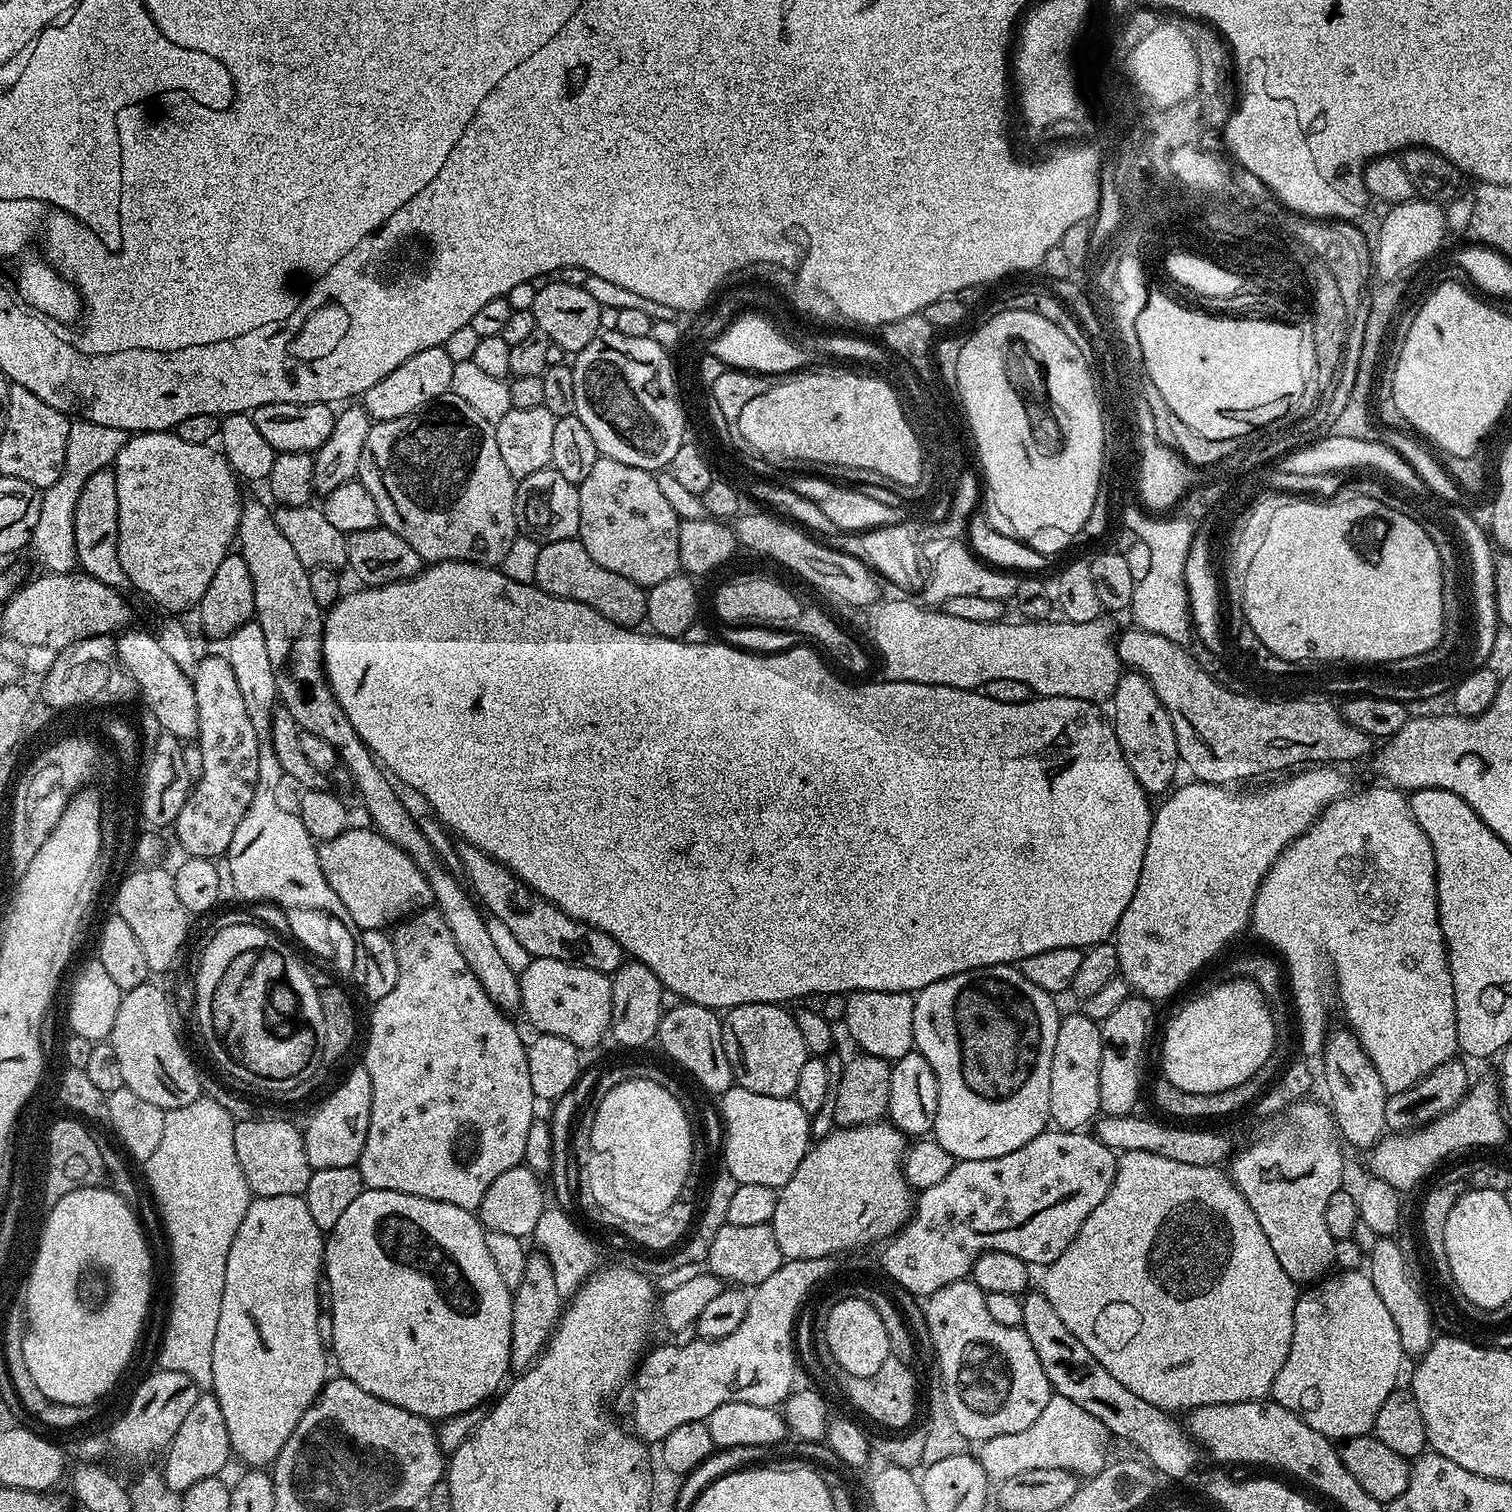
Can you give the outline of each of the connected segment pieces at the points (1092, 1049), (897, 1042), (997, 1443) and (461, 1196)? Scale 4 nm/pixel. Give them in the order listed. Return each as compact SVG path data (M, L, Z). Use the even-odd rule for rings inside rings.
M1076 1010L1063 1017L1058 1026L1058 1042L1054 1042L1054 1062L1050 1062L1051 1123L1060 1130L1084 1130L1097 1119L1098 1070L1102 1066L1100 1024Z
M858 992L848 996L842 1021L852 1040L866 1056L877 1056L889 1062L903 1058L914 1048L914 996L910 992Z
M1050 1406L1042 1410L1042 1414L1034 1418L1033 1424L1026 1426L1026 1430L1018 1430L1018 1434L998 1434L998 1438L979 1441L977 1448L980 1449L975 1449L974 1455L982 1470L986 1470L989 1481L999 1482L1006 1478L1014 1478L1014 1474L1022 1474L1026 1470L1066 1470L1073 1472L1077 1478L1089 1478L1102 1471L1106 1465L1104 1439L1109 1439L1108 1429L1102 1426L1102 1422L1098 1422L1098 1418L1086 1414L1086 1410L1071 1406L1056 1407Z
M421 910L415 915L407 917L403 922L397 923L391 933L392 945L394 946L394 954L398 954L398 983L394 985L394 990L390 990L390 994L386 994L386 998L375 1001L372 1012L372 1025L368 1028L368 1045L364 1048L364 1067L370 1074L370 1086L372 1087L372 1101L370 1102L370 1126L366 1134L366 1146L360 1155L359 1170L364 1179L365 1185L369 1188L377 1188L378 1190L390 1190L391 1192L401 1192L402 1194L414 1194L418 1198L430 1198L438 1202L450 1202L450 1206L458 1206L459 1208L467 1208L469 1210L479 1209L482 1198L486 1194L486 1190L490 1190L490 1182L494 1182L494 1178L498 1178L498 1174L502 1174L511 1168L521 1167L524 1163L524 1155L526 1154L526 1137L534 1117L537 1115L536 1107L538 1101L534 1090L530 1090L530 1066L528 1065L528 1049L526 1047L525 1037L520 1037L520 1032L511 1024L509 1017L502 1009L493 1002L486 994L486 990L482 990L482 986L478 982L478 978L474 978L474 974L470 970L470 966L466 966L466 958L462 958L462 950L458 950L458 946L454 942L454 938L450 934L450 926L446 924L439 910ZM464 1132L473 1132L476 1135L476 1153L469 1160L459 1160L456 1157L456 1140L460 1140L464 1136Z

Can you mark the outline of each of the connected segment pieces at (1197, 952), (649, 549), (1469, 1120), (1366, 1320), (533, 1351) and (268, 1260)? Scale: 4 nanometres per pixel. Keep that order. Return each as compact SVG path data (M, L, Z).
M1308 766L1292 774L1297 776L1289 780L1249 792L1235 792L1235 787L1223 784L1191 782L1177 787L1167 797L1169 800L1155 809L1138 886L1114 933L1119 975L1135 995L1153 1002L1174 995L1203 964L1210 963L1235 936L1242 935L1244 928L1246 932L1252 918L1252 903L1272 863L1327 804L1349 795L1348 780L1336 768L1339 767Z
M600 456L586 482L578 487L578 539L598 566L606 566L606 570L614 570L614 574L622 574L622 578L630 578L641 586L657 584L681 571L678 554L681 519L674 514L670 502L666 502L653 473Z
M1480 1080L1477 1084L1475 1081L1468 1093L1437 1120L1431 1120L1413 1132L1382 1135L1370 1149L1372 1157L1368 1160L1368 1168L1372 1172L1369 1173L1375 1179L1390 1182L1390 1186L1395 1188L1412 1188L1439 1160L1454 1155L1459 1148L1488 1148L1491 1144L1502 1143L1508 1136L1508 1128L1504 1125L1505 1113L1501 1108L1502 1097L1497 1085L1488 1080Z
M1360 1270L1355 1272L1341 1271L1305 1289L1296 1299L1294 1324L1294 1336L1291 1339L1290 1354L1287 1355L1286 1362L1272 1383L1271 1399L1282 1406L1286 1406L1286 1410L1290 1410L1298 1418L1302 1418L1302 1422L1306 1422L1306 1426L1318 1430L1318 1434L1329 1437L1333 1441L1340 1442L1349 1436L1369 1435L1376 1427L1378 1410L1382 1410L1382 1402L1386 1402L1386 1398L1398 1386L1399 1381L1397 1380L1400 1374L1402 1360L1404 1360L1400 1335L1398 1335L1398 1329L1394 1323L1392 1314L1385 1307L1382 1298L1378 1296L1378 1292L1374 1289L1369 1275Z
M540 1250L529 1251L522 1282L512 1293L512 1321L510 1322L510 1365L513 1369L529 1368L540 1356L552 1337L562 1311L562 1295L555 1286L554 1269Z
M257 1196L246 1210L246 1218L242 1218L242 1226L238 1226L238 1234L234 1234L234 1243L230 1245L230 1258L226 1258L226 1286L222 1290L222 1314L218 1314L218 1334L214 1334L214 1378L211 1391L215 1393L218 1405L222 1408L222 1415L226 1420L226 1430L229 1431L231 1451L241 1456L248 1466L268 1466L276 1459L276 1455L286 1446L290 1434L294 1434L294 1426L306 1414L306 1410L316 1400L316 1396L324 1389L329 1379L329 1353L318 1336L318 1308L317 1289L319 1278L324 1267L325 1233L320 1231L318 1222L310 1215L310 1206L306 1206L303 1196Z

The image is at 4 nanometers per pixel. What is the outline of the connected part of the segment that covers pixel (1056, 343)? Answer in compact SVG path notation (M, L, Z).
M1007 309L1002 313L989 315L987 319L988 321L972 337L968 336L964 341L957 360L957 390L962 412L964 410L968 415L965 416L966 423L974 430L975 451L980 452L980 464L984 467L982 480L984 484L988 483L988 496L992 499L992 508L1004 519L996 520L994 525L1002 534L1028 544L1034 551L1045 554L1060 552L1080 531L1085 531L1086 522L1091 514L1090 494L1098 492L1102 483L1102 477L1100 477L1102 456L1098 452L1099 416L1096 411L1096 400L1093 400L1092 386L1087 379L1084 361L1080 359L1081 351L1054 322L1047 321L1039 311Z

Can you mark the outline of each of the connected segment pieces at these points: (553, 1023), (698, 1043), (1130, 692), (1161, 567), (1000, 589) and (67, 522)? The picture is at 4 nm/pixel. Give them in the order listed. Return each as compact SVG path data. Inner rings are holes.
M532 958L518 979L522 990L520 1008L537 1033L558 1034L581 1050L602 1043L604 1036L606 1040L611 1026L612 981L605 973L554 958Z
M687 1002L677 1003L677 1008L670 1007L660 1019L658 1043L664 1047L664 1052L680 1068L685 1068L708 1092L723 1094L727 1088L733 1087L732 1067L730 1058L726 1058L726 1046L722 1042L722 1020L713 1009L703 1008Z
M1125 671L1118 682L1116 693L1112 695L1110 707L1112 707L1112 712L1110 711L1112 726L1116 729L1122 754L1130 770L1134 770L1134 778L1138 778L1144 791L1149 794L1164 791L1167 793L1173 787L1172 779L1176 776L1180 751L1176 745L1170 714L1164 709L1158 694L1154 694L1154 686L1150 686L1150 682L1140 672Z
M1136 506L1134 509L1126 509L1124 512L1123 527L1134 530L1138 540L1146 542L1150 546L1150 571L1147 572L1146 578L1136 581L1134 598L1130 615L1131 623L1137 628L1150 634L1162 634L1162 638L1170 638L1170 642L1175 644L1187 645L1188 639L1193 639L1194 625L1192 623L1191 607L1188 605L1188 587L1186 586L1186 558L1190 554L1190 546L1195 537L1196 528L1191 527L1185 521L1183 515L1179 515L1174 520L1155 520L1155 515L1149 514L1141 507Z
M963 539L952 540L940 549L925 547L922 560L926 565L922 595L930 606L942 606L946 598L965 594L970 598L994 598L1005 602L1011 601L1016 595L1017 577L984 563Z
M79 418L70 423L70 434L66 434L66 462L58 482L43 489L40 501L38 526L30 545L36 551L36 560L44 572L70 572L77 567L76 547L74 546L74 510L78 506L78 494L86 486L86 478L102 468L107 468L115 461L122 446L130 438L129 432L114 426L98 426Z

